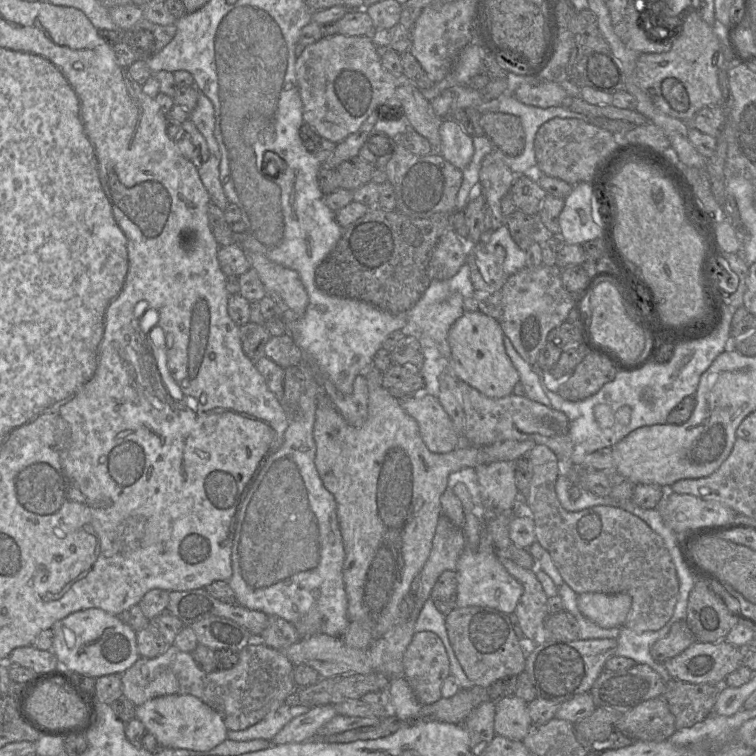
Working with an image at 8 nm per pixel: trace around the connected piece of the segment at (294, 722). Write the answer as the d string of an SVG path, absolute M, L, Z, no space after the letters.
M327 704L309 709L303 715L292 719L270 741L272 745L300 743L313 739L317 731L337 714L334 705Z

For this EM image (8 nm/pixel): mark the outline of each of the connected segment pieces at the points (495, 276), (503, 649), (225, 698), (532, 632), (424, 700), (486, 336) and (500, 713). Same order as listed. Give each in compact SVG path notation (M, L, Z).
M485 244L473 245L473 249L468 251L466 263L474 290L495 293L503 287L509 277L503 269L505 255L502 246L496 246L494 253L489 253Z
M484 606L456 608L446 616L446 629L457 660L476 686L488 688L501 678L518 676L525 670L526 652L509 615Z
M253 639L239 653L236 665L227 670L204 672L200 670L188 652L179 650L170 645L167 650L155 658L139 659L122 675L123 696L135 706L142 705L148 700L167 695L193 695L216 711L227 730L244 730L259 721L268 713L274 711L285 703L286 698L293 692L296 685L293 680L294 665L278 650L264 645L261 641Z
M498 557L506 571L523 587L523 593L514 610L523 637L532 646L547 641L545 621L550 615L543 587L535 575L535 570L526 569L513 561Z
M433 632L415 633L403 656L403 675L421 705L433 704L441 696L441 687L450 675L450 663L441 639Z
M479 310L465 312L448 332L451 350L449 362L457 379L489 398L502 398L512 394L520 377L506 353L503 339L502 327L494 318Z
M515 695L496 701L495 734L510 740L522 741L531 727L527 706L528 703Z

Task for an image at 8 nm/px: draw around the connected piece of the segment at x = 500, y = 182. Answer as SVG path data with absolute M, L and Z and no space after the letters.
M494 146L492 152L483 158L479 170L481 194L485 197L491 211L491 231L505 224L506 218L501 212L501 200L509 193L516 179L516 174L502 161L504 153L495 148Z

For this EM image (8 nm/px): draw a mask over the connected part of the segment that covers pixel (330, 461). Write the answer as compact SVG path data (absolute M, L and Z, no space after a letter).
M374 366L366 371L368 416L362 426L349 425L325 394L319 397L313 426L315 467L324 487L336 501L345 552L342 576L348 599L348 618L350 622L358 622L370 631L373 641L394 625L401 601L429 557L441 516L440 497L448 487L448 476L463 468L475 469L492 462L516 461L527 457L536 445L531 440L506 440L482 447L461 444L448 453L433 453L424 444L416 421L403 410L400 400L382 386L382 373Z

